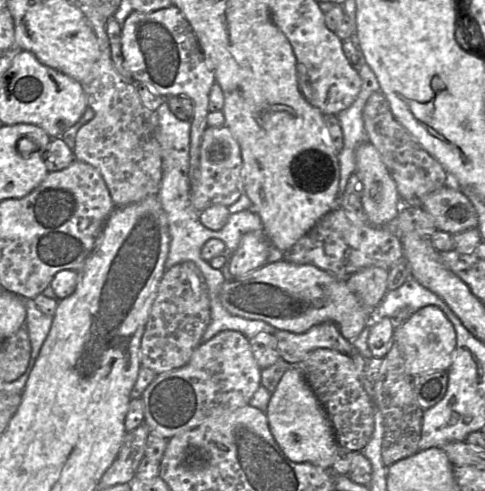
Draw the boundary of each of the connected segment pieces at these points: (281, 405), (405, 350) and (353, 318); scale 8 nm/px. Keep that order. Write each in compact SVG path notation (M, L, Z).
M292 366L283 374L265 414L274 440L289 460L332 470L337 445L333 428L324 407L298 367Z
M428 305L412 314L407 320L396 323L393 341L404 356L406 372L414 377L431 371L448 371L456 347L456 332L440 308Z
M282 259L274 263L266 263L245 276L234 278L224 281L220 287L219 299L222 306L235 316L264 321L278 330L301 334L317 324L333 322L345 339L353 340L373 320L373 311L361 304L346 280L337 279L313 265L294 264Z

